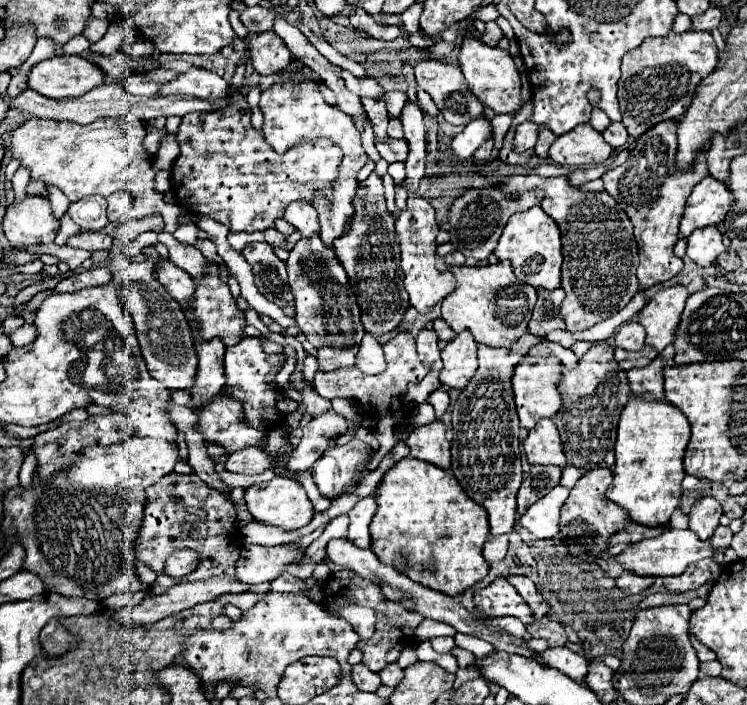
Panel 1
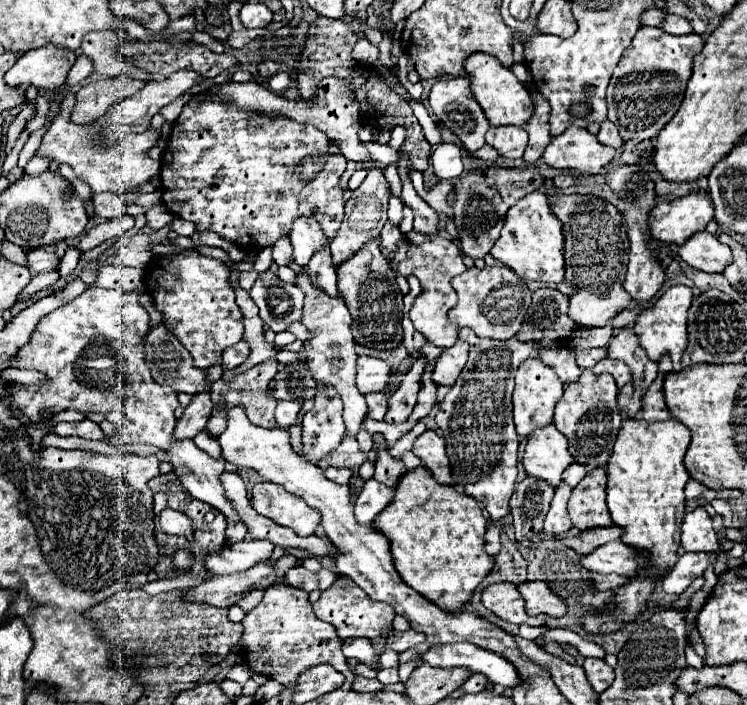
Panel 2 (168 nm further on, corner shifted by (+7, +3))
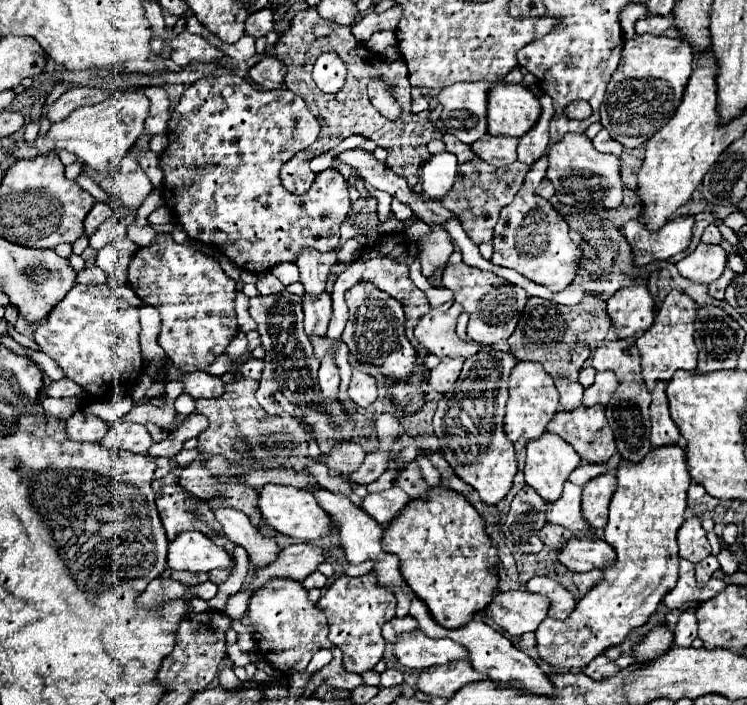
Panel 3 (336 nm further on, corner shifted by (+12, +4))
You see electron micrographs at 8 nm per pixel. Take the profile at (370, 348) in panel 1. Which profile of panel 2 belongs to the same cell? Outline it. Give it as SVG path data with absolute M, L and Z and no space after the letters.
M359 357L357 359L357 389L361 395L383 391L389 379L389 365L381 359L373 357Z

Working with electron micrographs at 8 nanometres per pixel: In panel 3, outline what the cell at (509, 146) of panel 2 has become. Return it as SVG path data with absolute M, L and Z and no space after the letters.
M484 134L484 138L472 144L472 150L478 158L490 162L492 166L508 166L516 160L518 138L512 136L492 136Z

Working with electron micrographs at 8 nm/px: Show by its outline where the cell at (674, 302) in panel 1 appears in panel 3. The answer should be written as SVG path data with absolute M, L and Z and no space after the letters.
M672 290L658 308L654 324L636 340L642 358L642 378L648 390L654 388L658 380L670 380L676 370L696 370L698 350L694 344L694 318L696 302L682 290Z

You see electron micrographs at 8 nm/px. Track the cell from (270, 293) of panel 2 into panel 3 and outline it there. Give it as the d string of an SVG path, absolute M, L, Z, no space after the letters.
M290 292L268 296L258 294L250 298L250 316L256 320L262 346L266 348L266 366L262 370L260 388L256 392L258 404L268 414L290 414L298 420L304 418L312 426L314 438L318 440L322 452L338 440L358 440L360 436L354 436L354 420L344 414L338 400L330 402L320 392L316 374L320 364L314 360L312 346L302 326L302 298Z

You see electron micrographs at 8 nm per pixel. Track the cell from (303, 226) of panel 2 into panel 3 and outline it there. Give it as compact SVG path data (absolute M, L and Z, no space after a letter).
M300 250L296 258L296 266L300 268L300 282L304 284L308 294L318 296L320 292L324 292L326 276L334 262L336 262L334 252L320 254L316 250Z

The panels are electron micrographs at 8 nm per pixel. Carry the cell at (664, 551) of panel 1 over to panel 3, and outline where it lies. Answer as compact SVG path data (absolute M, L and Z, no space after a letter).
M572 538L558 552L558 560L574 572L588 572L592 568L606 570L608 566L614 564L616 552L604 540L592 540L592 538L578 540L578 538Z

